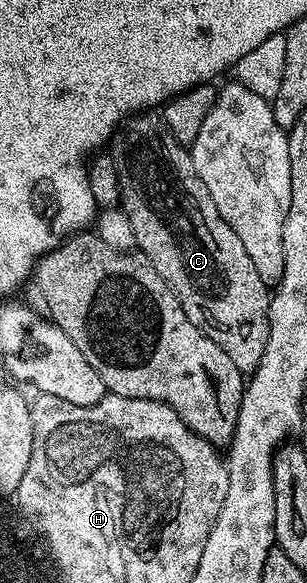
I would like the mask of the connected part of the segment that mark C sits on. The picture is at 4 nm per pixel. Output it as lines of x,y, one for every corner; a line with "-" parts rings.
139,113
114,132
114,138
108,144
108,154
114,159
119,174
120,210
132,225
137,250
148,257
156,273
160,273
163,281
174,290
184,313
188,313
188,321
216,341
216,345
232,357
232,365
236,365
238,371
254,372
268,345
268,309
272,291
260,273
256,273
256,265
252,265
252,257
248,257
232,225
220,217
220,209
216,209
208,185
200,181
200,173
196,173
189,150
172,137
161,114

